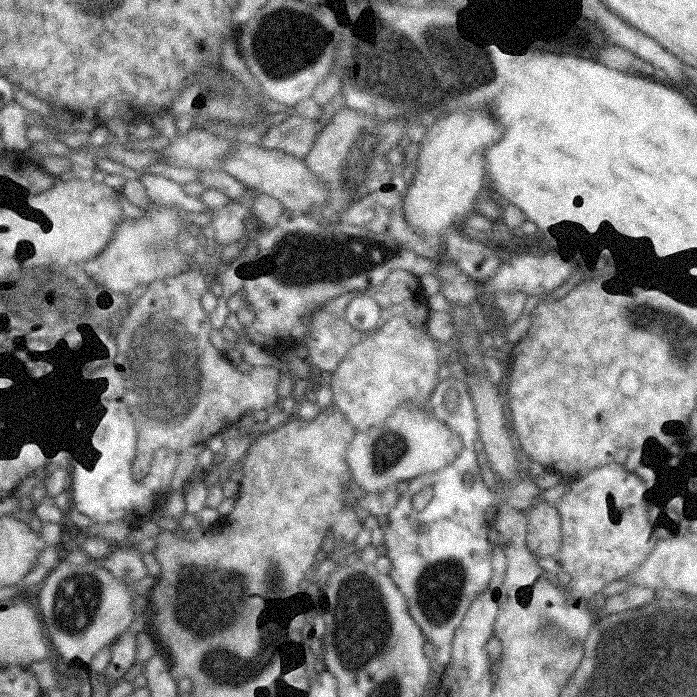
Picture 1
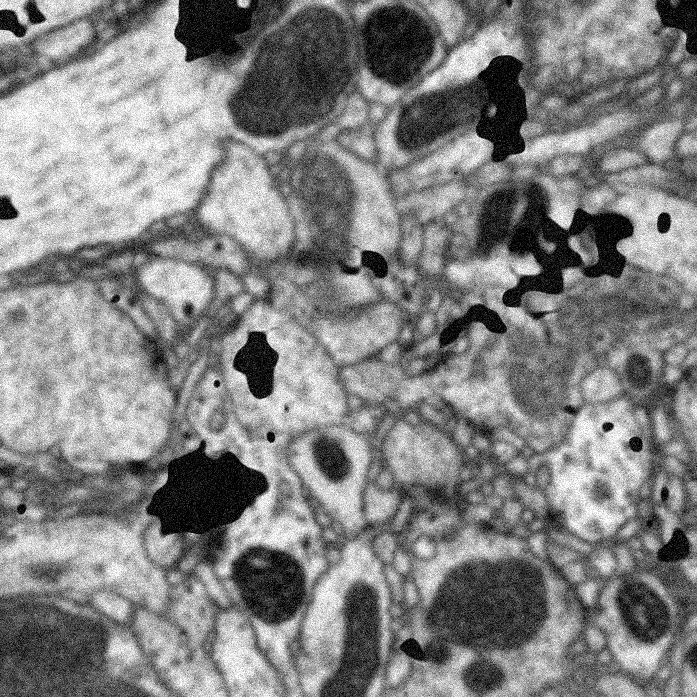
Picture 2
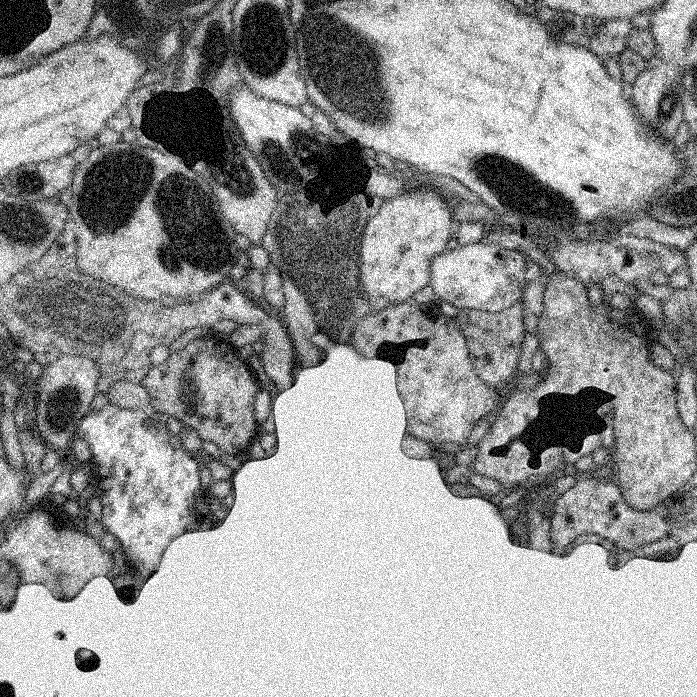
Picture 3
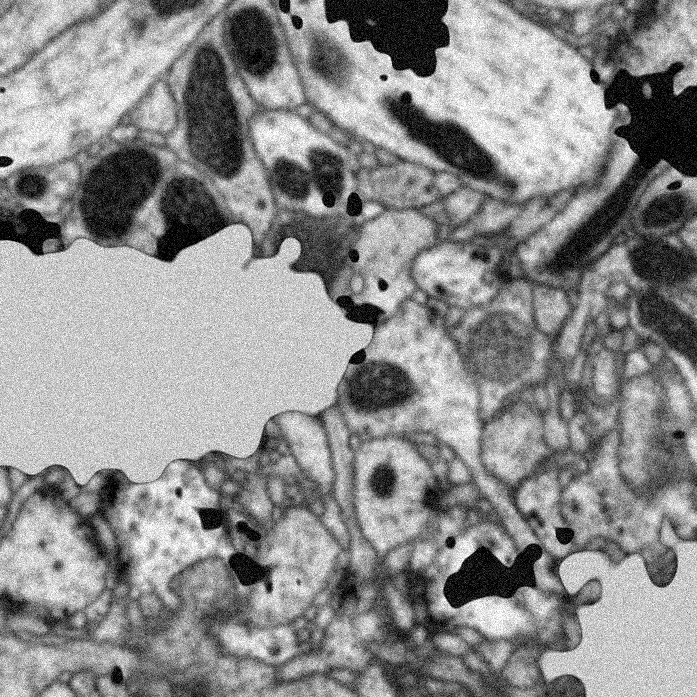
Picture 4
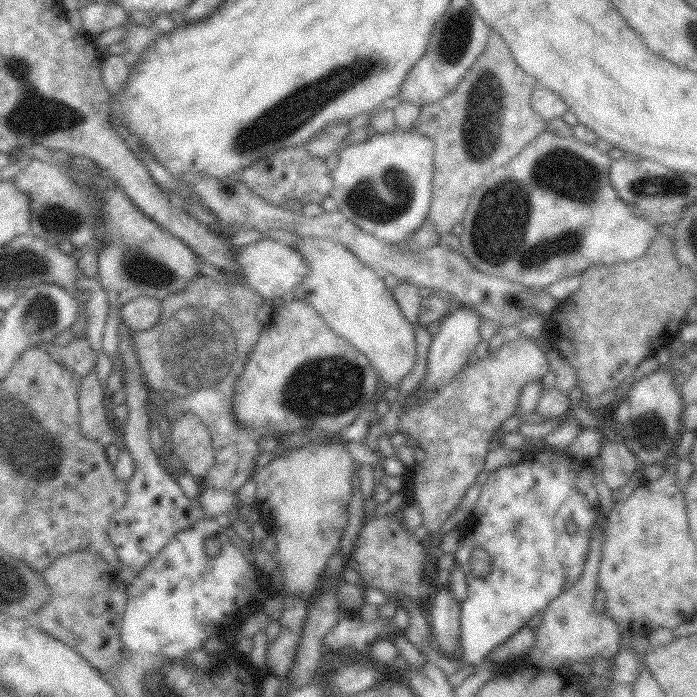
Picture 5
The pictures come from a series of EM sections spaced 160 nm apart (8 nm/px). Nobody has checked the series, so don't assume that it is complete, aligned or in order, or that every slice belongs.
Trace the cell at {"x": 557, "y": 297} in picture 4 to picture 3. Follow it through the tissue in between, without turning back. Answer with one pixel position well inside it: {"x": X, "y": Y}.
{"x": 532, "y": 295}

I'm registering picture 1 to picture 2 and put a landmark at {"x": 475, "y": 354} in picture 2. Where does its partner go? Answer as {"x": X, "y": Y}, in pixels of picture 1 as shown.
{"x": 201, "y": 350}

